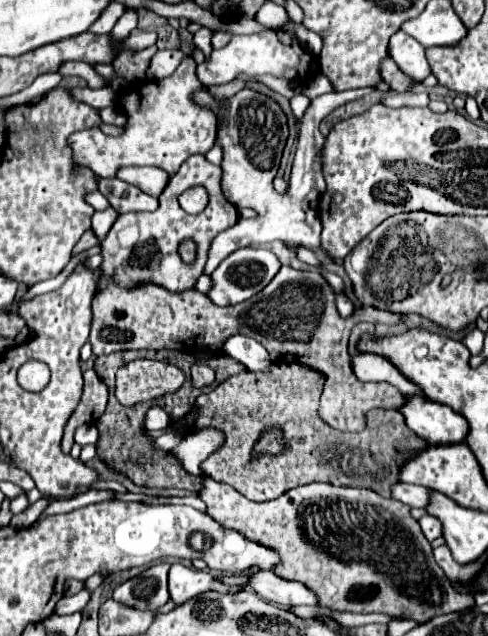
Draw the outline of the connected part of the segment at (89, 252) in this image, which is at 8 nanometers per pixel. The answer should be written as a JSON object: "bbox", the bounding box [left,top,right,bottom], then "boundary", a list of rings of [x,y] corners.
{"bbox":[19,245,101,303],"boundary":[[[97,245],[79,253],[78,255],[72,256],[68,265],[66,265],[65,269],[63,269],[57,277],[46,281],[42,281],[30,287],[27,290],[27,293],[20,299],[19,303],[22,303],[22,301],[26,301],[26,299],[31,299],[37,295],[59,289],[62,286],[62,283],[64,283],[64,281],[70,276],[72,271],[76,268],[76,265],[80,264],[80,262],[84,261],[86,258],[89,258],[96,254],[100,254],[100,252],[101,247]]]}

